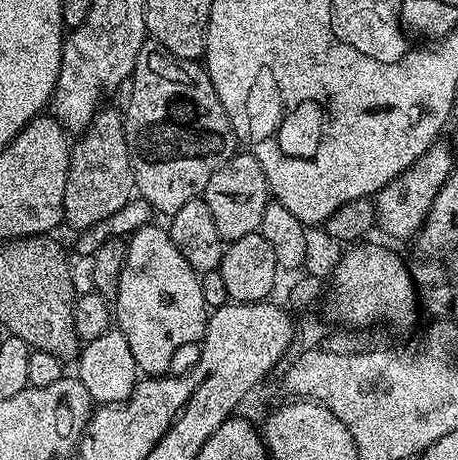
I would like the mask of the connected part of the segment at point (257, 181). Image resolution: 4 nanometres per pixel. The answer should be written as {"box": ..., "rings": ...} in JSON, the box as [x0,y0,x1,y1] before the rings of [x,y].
{"box":[202,153,270,241],"rings":[[[237,153],[216,170],[214,177],[210,177],[202,198],[206,205],[210,205],[214,225],[218,225],[218,233],[225,241],[255,235],[260,230],[263,214],[270,202],[266,173],[262,173],[262,165],[258,165],[253,155]]]}

